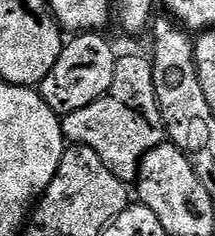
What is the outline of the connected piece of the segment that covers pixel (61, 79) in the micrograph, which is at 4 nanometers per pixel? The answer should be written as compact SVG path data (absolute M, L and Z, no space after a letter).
M81 32L64 43L59 60L55 60L55 68L47 72L41 81L39 93L41 99L59 116L79 112L79 108L87 108L87 104L95 104L111 88L111 80L115 80L115 64L119 57L113 51L111 43L101 32Z

